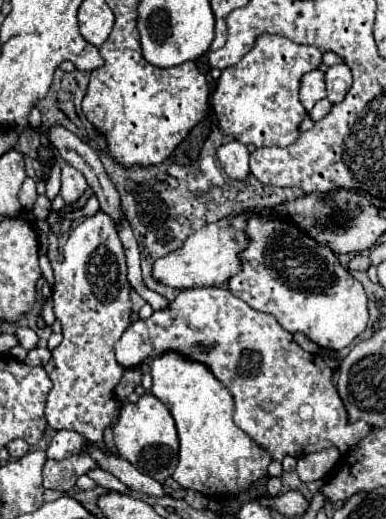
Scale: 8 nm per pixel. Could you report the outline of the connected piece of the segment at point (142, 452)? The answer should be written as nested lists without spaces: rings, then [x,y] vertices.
[[[144,394],[138,402],[128,402],[122,406],[118,424],[114,426],[114,442],[124,460],[128,460],[142,474],[154,476],[158,482],[172,476],[178,464],[178,432],[174,418],[170,410],[152,394]]]

